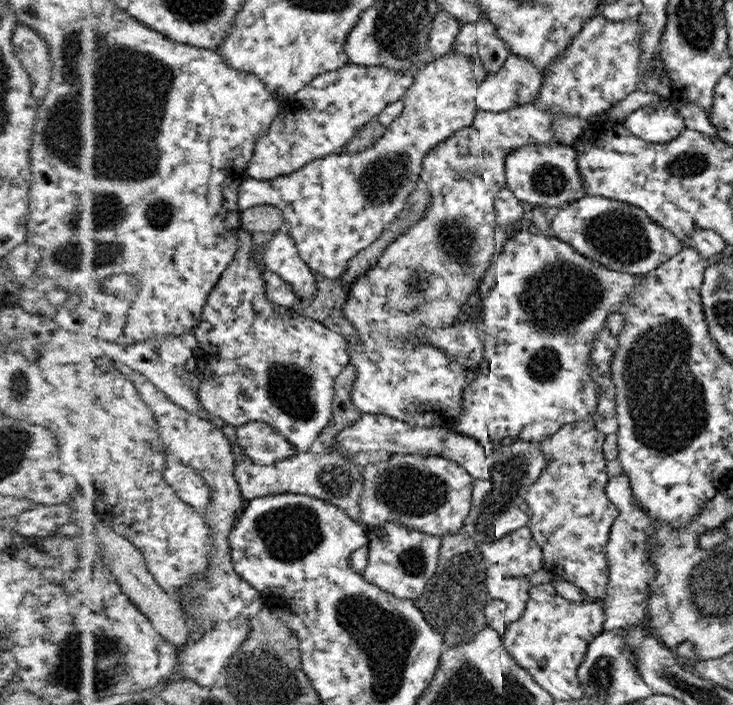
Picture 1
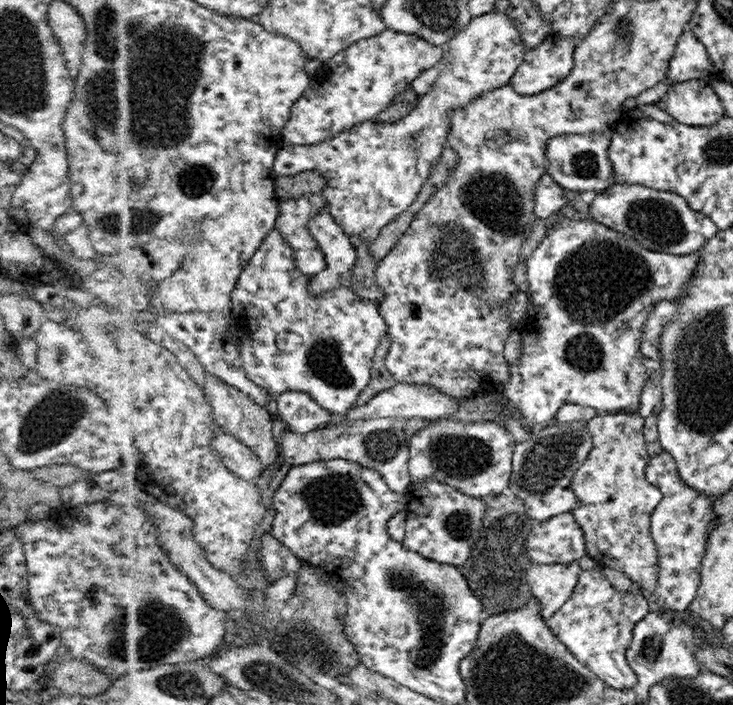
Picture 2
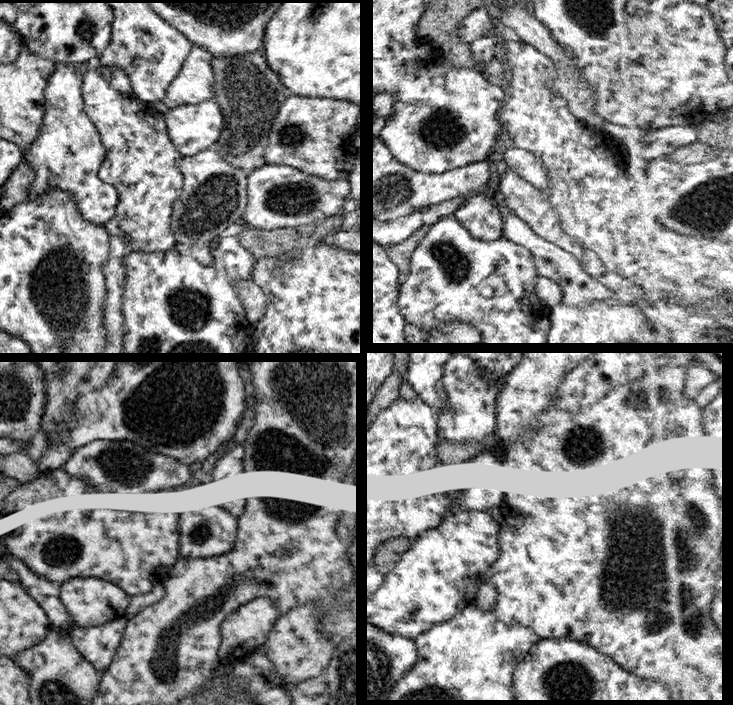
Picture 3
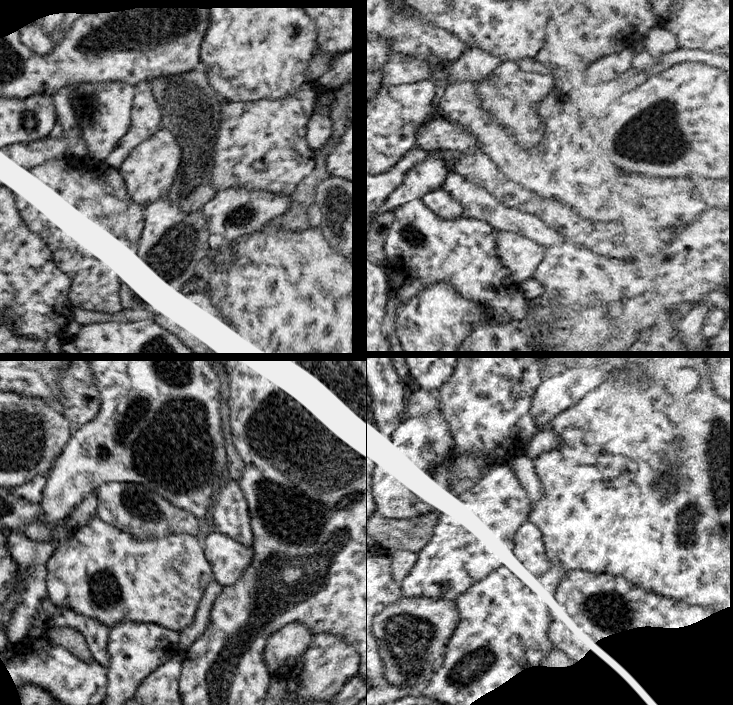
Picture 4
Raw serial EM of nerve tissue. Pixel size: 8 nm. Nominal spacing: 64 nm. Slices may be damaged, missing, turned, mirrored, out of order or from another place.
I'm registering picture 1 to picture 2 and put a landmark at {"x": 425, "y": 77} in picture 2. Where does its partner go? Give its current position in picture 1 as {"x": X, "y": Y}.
{"x": 390, "y": 112}

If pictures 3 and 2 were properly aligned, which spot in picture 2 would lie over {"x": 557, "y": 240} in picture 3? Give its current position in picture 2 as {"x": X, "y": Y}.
{"x": 219, "y": 387}

